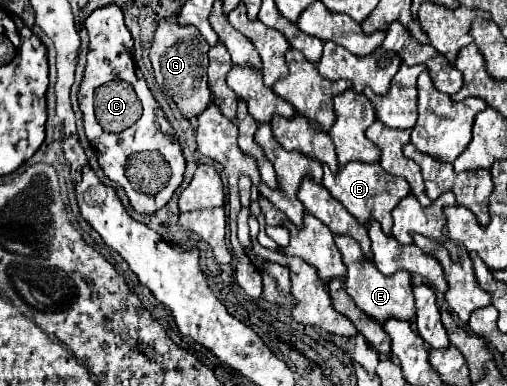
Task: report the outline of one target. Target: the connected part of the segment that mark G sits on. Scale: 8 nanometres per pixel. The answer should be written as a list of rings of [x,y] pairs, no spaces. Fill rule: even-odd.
[[[174,18],[160,20],[150,48],[150,62],[160,88],[176,102],[184,118],[198,118],[210,106],[212,94],[206,84],[208,50],[204,50],[204,38],[194,26],[180,26]]]

